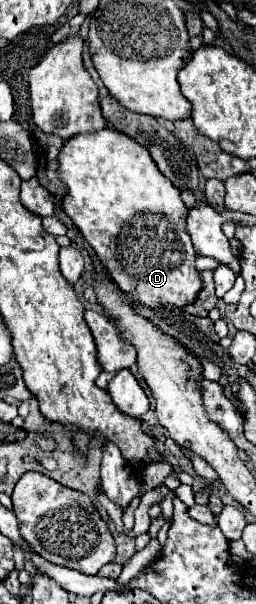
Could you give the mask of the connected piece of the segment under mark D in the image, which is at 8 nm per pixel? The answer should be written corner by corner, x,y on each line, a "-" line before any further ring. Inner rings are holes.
109,127
97,133
75,135
59,153
59,177
67,185
67,197
63,199
65,213
95,249
117,287
133,303
151,309
183,309
197,299
203,281
195,269
197,251
185,225
187,207
181,201
179,189
161,175
145,147

